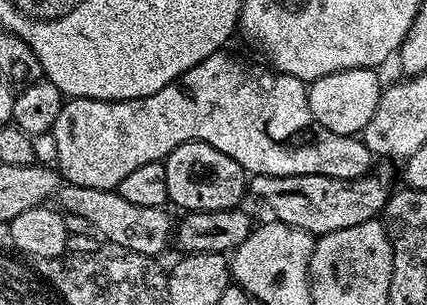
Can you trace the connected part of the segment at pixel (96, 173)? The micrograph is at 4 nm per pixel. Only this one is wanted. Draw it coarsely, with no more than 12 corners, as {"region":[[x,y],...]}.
{"region":[[227,52],[152,96],[63,101],[69,185],[203,142],[251,175],[371,173],[307,83]]}

